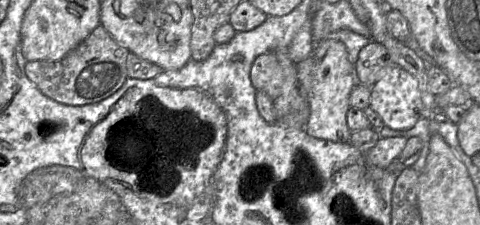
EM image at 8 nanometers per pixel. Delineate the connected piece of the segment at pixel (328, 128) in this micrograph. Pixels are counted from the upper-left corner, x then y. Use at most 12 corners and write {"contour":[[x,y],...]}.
{"contour":[[335,39],[296,64],[308,135],[350,142],[355,65]]}

